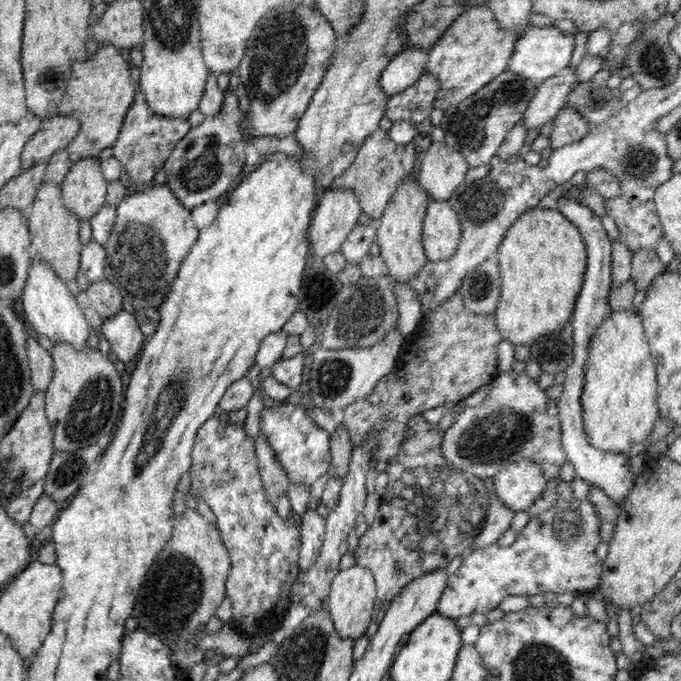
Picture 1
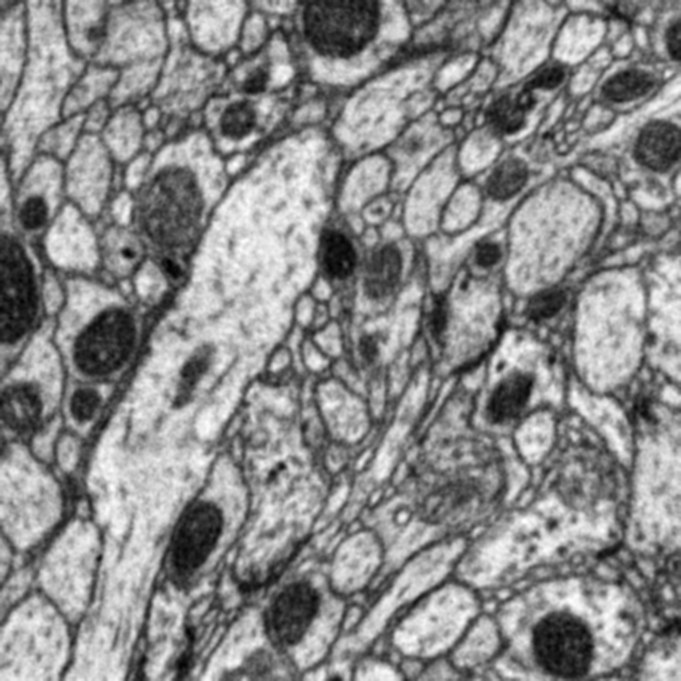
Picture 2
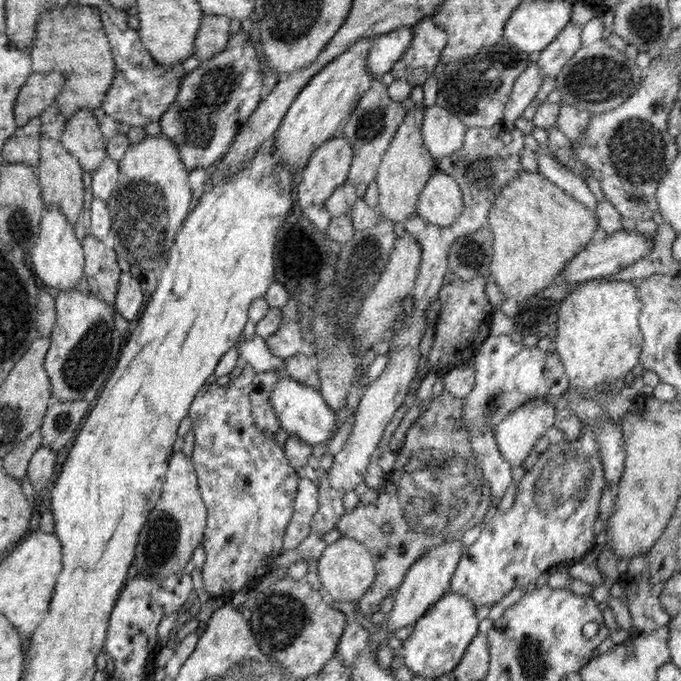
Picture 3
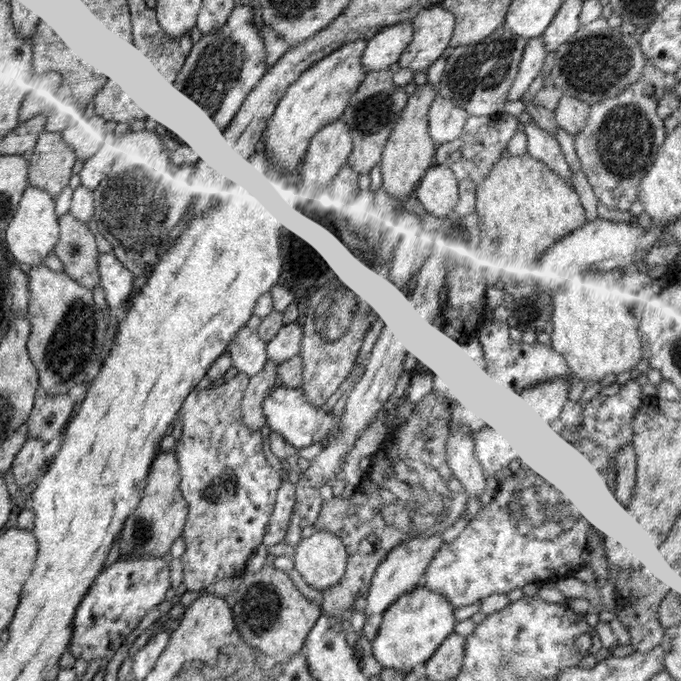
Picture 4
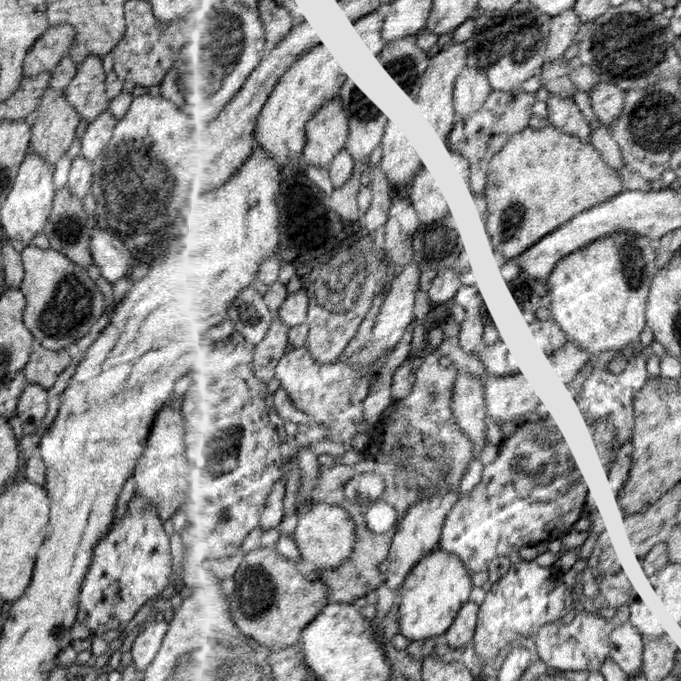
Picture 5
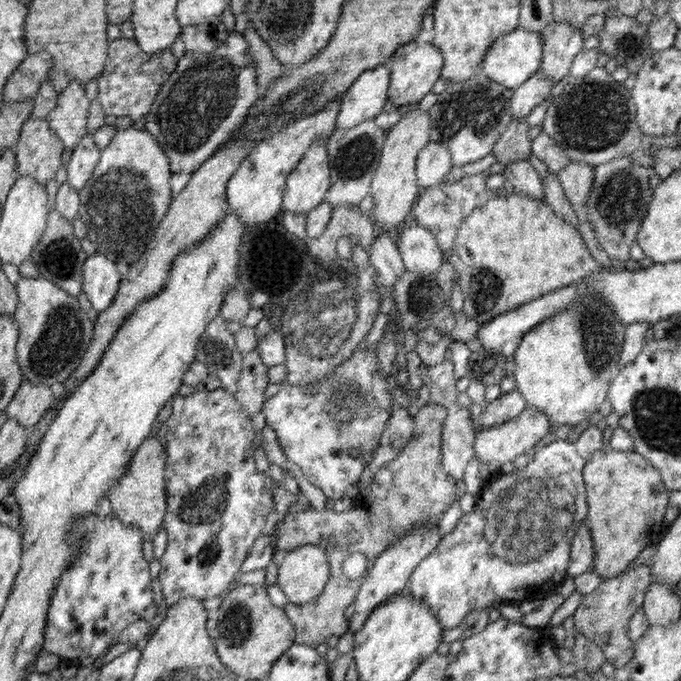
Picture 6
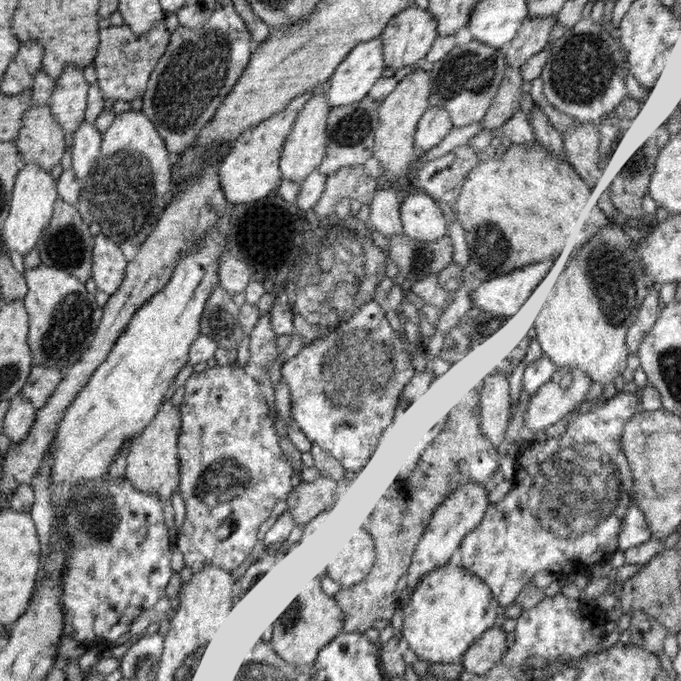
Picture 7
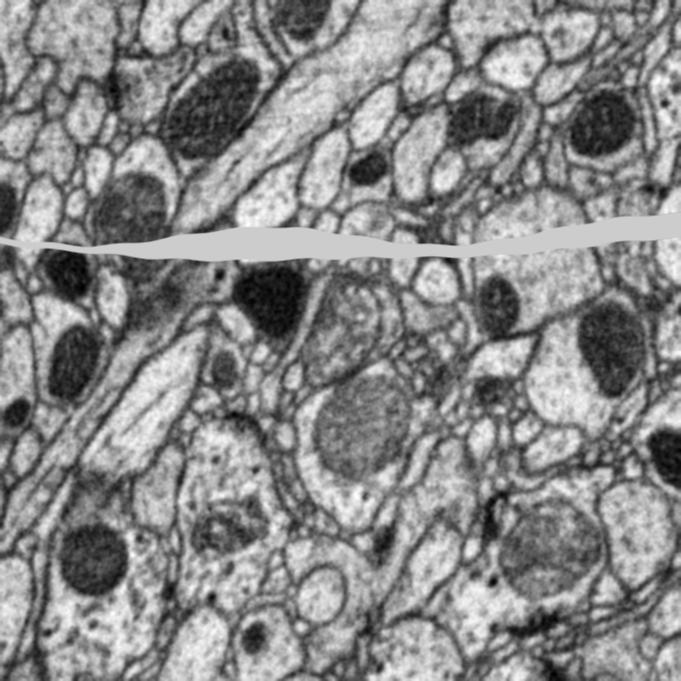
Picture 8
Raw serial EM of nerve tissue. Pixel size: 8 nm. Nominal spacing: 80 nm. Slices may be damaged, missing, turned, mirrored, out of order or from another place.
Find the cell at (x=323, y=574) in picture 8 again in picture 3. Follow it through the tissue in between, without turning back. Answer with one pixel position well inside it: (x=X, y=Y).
(x=346, y=568)

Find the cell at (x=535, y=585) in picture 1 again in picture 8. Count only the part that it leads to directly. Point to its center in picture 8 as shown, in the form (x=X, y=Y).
(x=544, y=551)

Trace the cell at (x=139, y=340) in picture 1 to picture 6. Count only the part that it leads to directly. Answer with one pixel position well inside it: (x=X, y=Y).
(x=101, y=281)

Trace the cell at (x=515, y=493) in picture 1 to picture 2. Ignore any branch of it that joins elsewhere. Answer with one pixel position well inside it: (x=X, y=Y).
(x=535, y=436)

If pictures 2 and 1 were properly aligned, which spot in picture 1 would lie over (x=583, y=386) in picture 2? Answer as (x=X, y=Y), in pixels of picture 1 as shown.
(x=585, y=437)

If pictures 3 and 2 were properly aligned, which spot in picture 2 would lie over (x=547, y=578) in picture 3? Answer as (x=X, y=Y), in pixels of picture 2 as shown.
(x=573, y=566)

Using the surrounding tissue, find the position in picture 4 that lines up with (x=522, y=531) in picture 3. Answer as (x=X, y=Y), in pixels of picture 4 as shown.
(x=503, y=543)

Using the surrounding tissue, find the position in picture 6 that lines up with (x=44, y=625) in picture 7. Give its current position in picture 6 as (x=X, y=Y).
(x=16, y=636)

